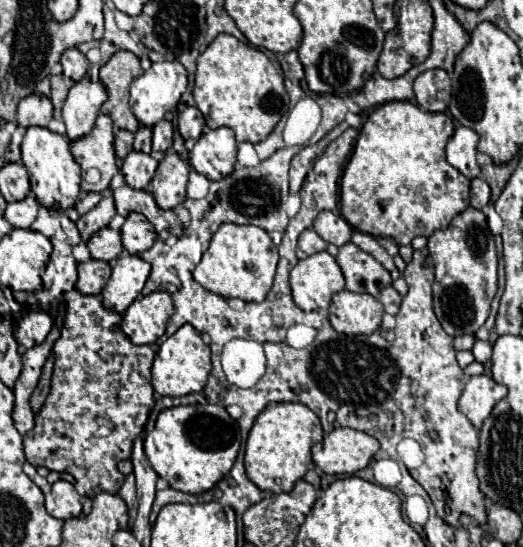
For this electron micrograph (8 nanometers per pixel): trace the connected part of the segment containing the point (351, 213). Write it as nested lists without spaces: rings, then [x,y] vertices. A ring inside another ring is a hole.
[[[388,102],[374,108],[360,128],[354,152],[340,180],[340,212],[350,226],[370,236],[388,236],[398,246],[406,246],[416,236],[430,236],[434,230],[450,226],[452,218],[468,208],[470,180],[446,162],[446,142],[454,132],[452,120],[438,112],[422,112],[412,102]]]

